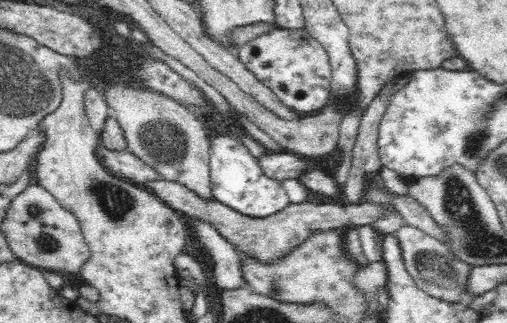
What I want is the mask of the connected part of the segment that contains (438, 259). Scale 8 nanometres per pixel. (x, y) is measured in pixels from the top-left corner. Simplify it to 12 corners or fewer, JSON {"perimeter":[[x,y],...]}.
{"perimeter":[[409,225],[394,234],[404,269],[428,296],[464,301],[469,266]]}

